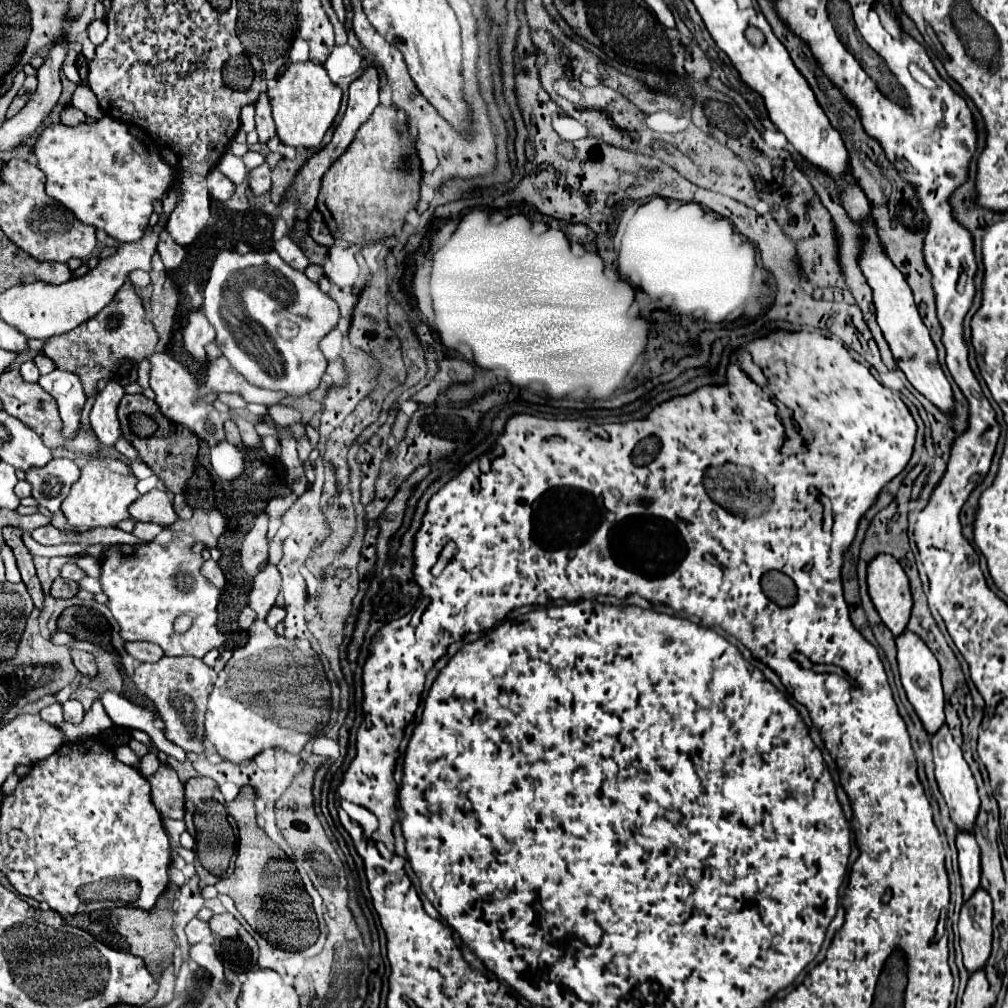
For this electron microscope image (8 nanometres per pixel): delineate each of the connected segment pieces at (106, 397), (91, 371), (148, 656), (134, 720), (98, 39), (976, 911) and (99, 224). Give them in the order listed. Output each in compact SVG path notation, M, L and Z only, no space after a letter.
M109 382L107 388L99 390L95 404L91 408L93 432L105 446L113 446L115 440L121 436L119 422L117 422L117 406L119 406L123 394L125 394L125 390L121 384Z
M127 280L115 294L115 298L89 322L65 332L61 336L53 336L45 340L43 352L67 372L73 372L81 378L85 396L91 398L97 394L97 382L101 378L113 378L123 364L123 360L141 362L143 358L151 356L157 346L157 332L153 338L153 324L145 318L145 310L141 298L135 294L133 284Z
M125 642L125 650L139 662L157 662L163 658L163 650L149 642Z
M105 692L105 694L101 694L99 700L101 700L105 712L109 714L109 718L111 718L117 726L127 726L127 728L143 730L143 732L147 732L147 734L153 738L155 746L157 746L161 752L165 752L165 754L177 758L179 762L185 760L185 752L181 752L179 746L173 746L173 744L165 738L163 730L155 726L155 714L153 714L151 710L141 708L141 706L135 706L133 702L129 702L127 698L123 698L123 696L115 694L115 692Z
M93 20L89 30L87 30L87 34L89 34L89 40L93 44L101 44L107 38L107 24L105 24L105 20Z
M977 888L977 894L961 908L959 936L963 950L963 964L969 972L985 966L991 954L993 934L993 902L987 890Z
M97 120L93 126L49 124L33 146L37 168L45 172L47 196L69 208L83 224L105 230L119 242L137 242L153 212L153 200L163 196L171 182L171 168L155 152L153 156L117 120Z

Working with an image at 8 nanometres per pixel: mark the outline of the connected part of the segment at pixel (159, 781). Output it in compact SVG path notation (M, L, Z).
M161 762L157 772L147 780L151 784L153 806L159 810L159 814L165 818L183 820L185 794L183 794L183 784L177 778L177 772L169 764Z

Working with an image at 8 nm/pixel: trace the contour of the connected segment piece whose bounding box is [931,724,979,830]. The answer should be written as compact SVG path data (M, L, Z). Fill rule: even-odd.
M941 726L941 730L937 730L937 734L931 736L931 746L933 746L933 762L935 762L935 778L939 784L939 790L949 806L951 818L957 824L959 830L973 830L973 822L975 816L979 812L979 796L977 796L977 784L975 778L963 758L963 750L955 744L949 726Z

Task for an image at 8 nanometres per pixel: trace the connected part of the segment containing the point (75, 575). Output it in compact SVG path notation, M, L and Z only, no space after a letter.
M69 562L69 564L61 566L59 576L61 576L61 578L65 578L65 580L77 580L77 582L79 582L79 580L85 576L85 572L83 572L83 570L81 570L77 564Z

